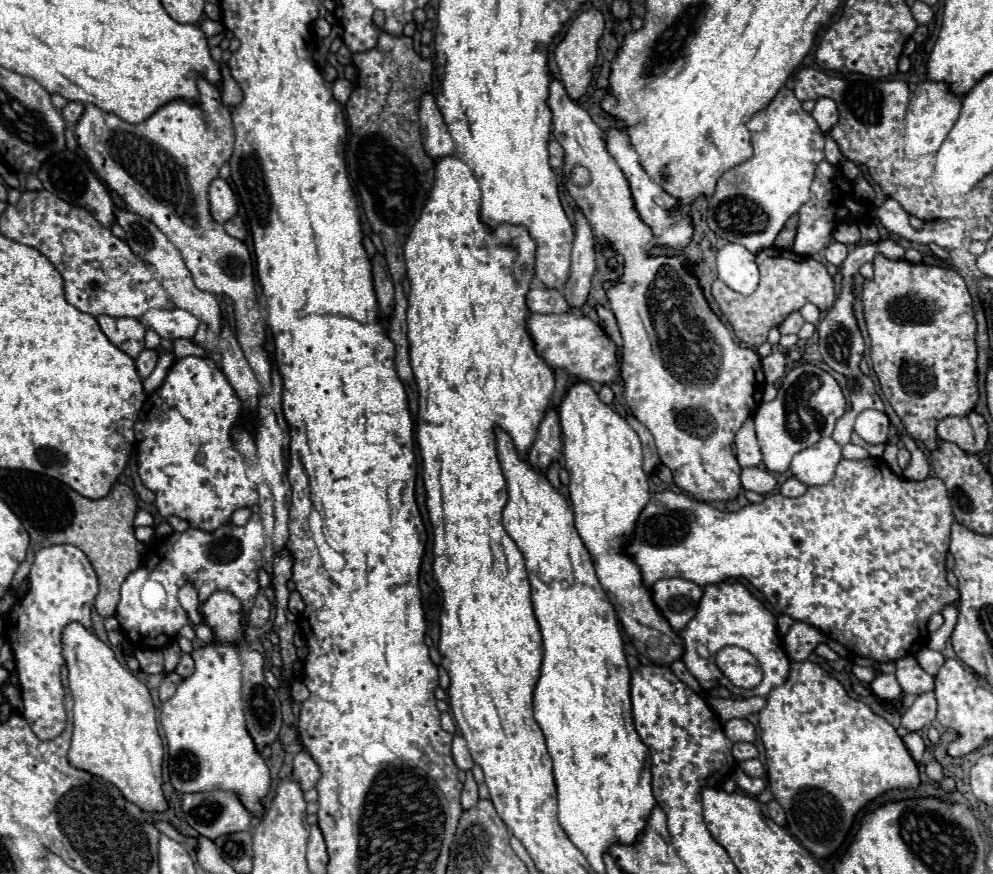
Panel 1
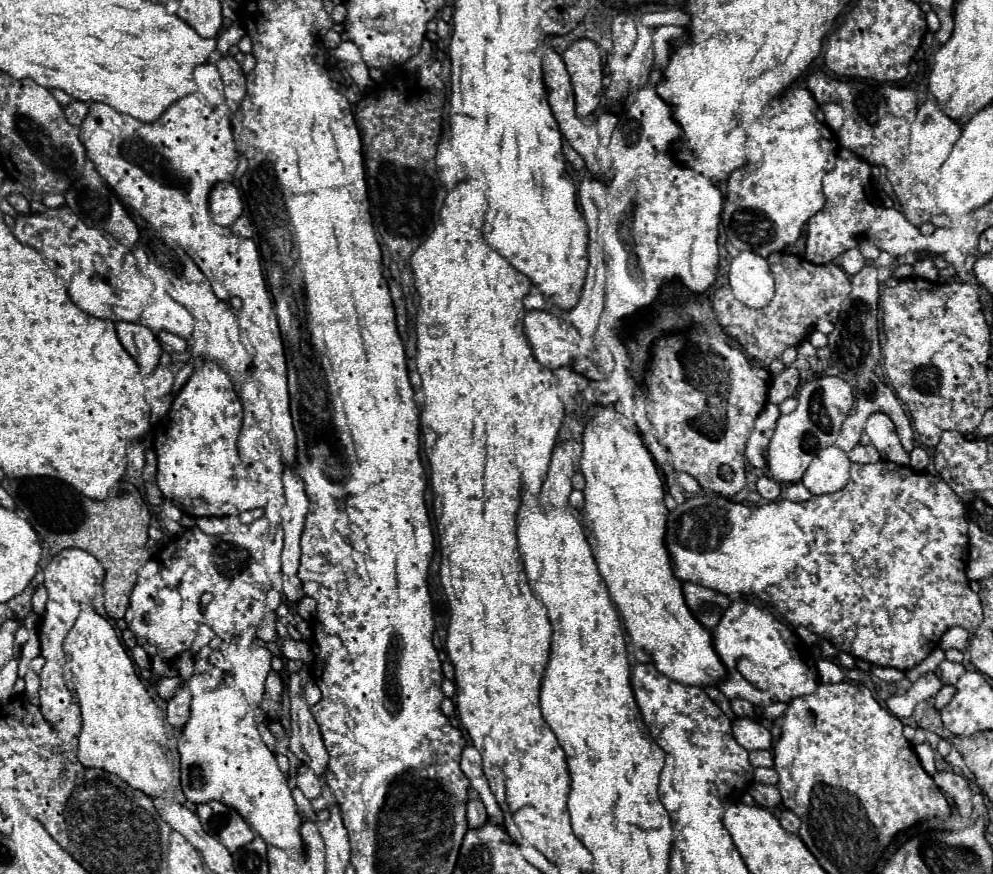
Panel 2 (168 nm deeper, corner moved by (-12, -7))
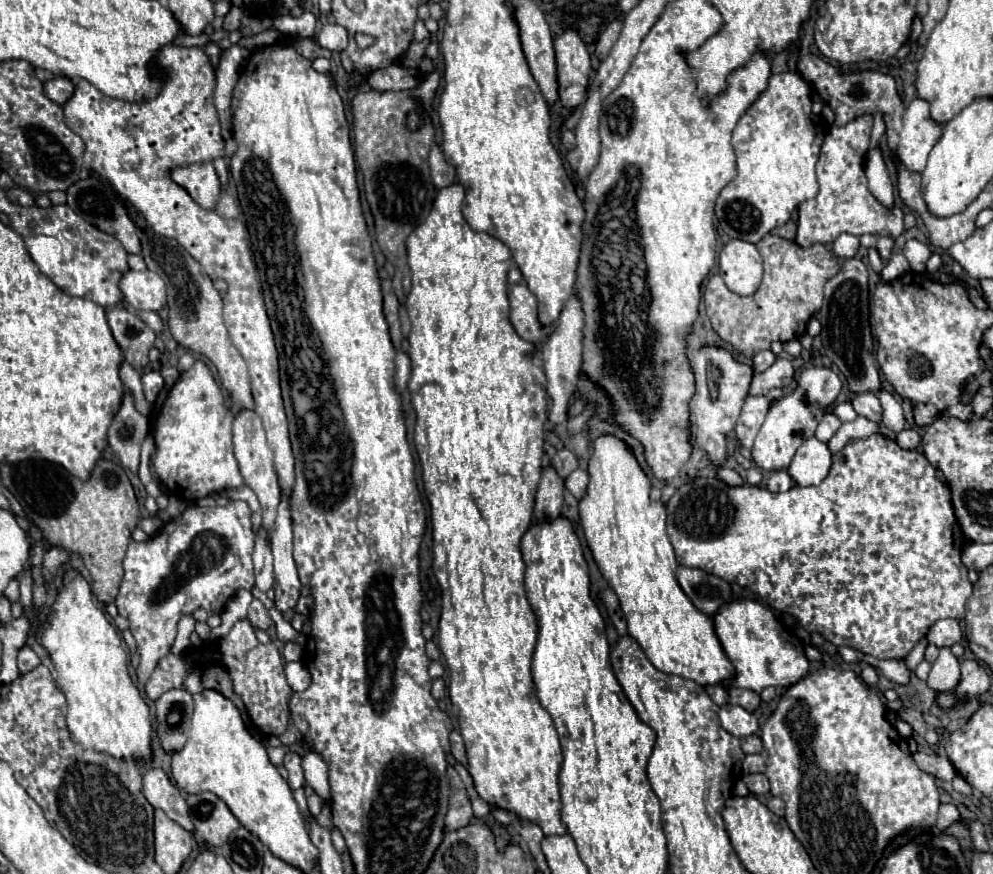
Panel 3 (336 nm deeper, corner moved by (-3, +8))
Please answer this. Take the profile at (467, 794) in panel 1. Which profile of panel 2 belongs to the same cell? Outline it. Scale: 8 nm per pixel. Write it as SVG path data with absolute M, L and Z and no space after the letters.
M474 798L468 802L468 822L470 826L482 826L486 820L488 820L488 812L486 812L486 806L480 798Z

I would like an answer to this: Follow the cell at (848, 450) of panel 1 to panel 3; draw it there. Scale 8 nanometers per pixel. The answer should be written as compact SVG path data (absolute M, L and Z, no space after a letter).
M857 417L857 419L851 421L851 423L843 423L843 425L839 427L839 431L831 437L831 441L827 443L827 447L829 447L833 453L837 453L837 451L841 451L849 441L865 439L865 437L877 433L877 429L879 429L879 425L875 425L875 421L867 421L865 417Z

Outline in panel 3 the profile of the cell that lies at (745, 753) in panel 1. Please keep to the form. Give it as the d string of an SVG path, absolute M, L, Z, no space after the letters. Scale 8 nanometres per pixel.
M749 735L741 739L741 749L745 753L763 753L763 743L759 739L759 735Z

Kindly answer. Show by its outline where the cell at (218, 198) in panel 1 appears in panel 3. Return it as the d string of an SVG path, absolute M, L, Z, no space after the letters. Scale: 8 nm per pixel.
M211 163L175 167L169 171L169 177L179 187L183 187L191 195L191 199L203 209L213 209L217 205L221 185L219 185L219 177Z

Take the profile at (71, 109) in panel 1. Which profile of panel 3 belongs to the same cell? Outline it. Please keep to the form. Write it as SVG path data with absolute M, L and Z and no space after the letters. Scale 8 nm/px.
M53 77L43 83L43 91L51 101L63 105L73 95L75 87L73 87L71 79L67 79L67 77Z

